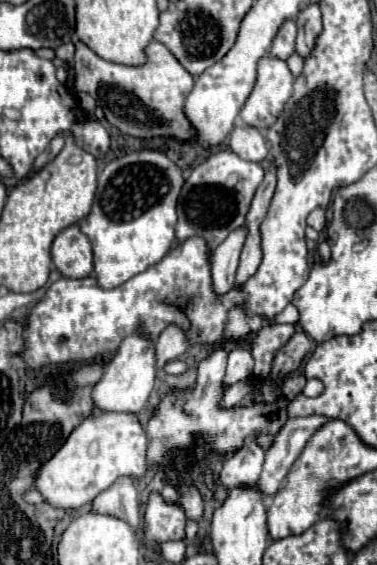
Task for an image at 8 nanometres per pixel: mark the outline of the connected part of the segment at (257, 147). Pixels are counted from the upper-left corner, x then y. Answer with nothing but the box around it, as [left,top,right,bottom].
[230,125,268,161]

